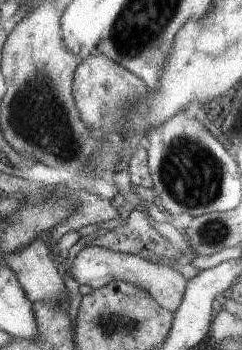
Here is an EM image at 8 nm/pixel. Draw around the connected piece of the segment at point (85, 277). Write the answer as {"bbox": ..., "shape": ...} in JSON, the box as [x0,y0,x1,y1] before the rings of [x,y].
{"bbox":[66,246,187,312],"shape":[[[85,246],[74,256],[70,266],[66,266],[78,285],[86,284],[91,288],[102,287],[110,280],[120,280],[147,291],[154,301],[165,310],[174,312],[181,302],[187,280],[168,266],[146,261],[132,254],[113,252],[98,246]]]}

